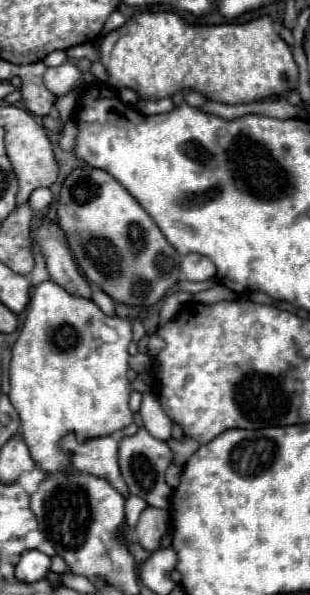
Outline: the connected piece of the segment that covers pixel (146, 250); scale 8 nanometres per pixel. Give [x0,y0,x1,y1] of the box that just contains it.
[59,165,179,307]

